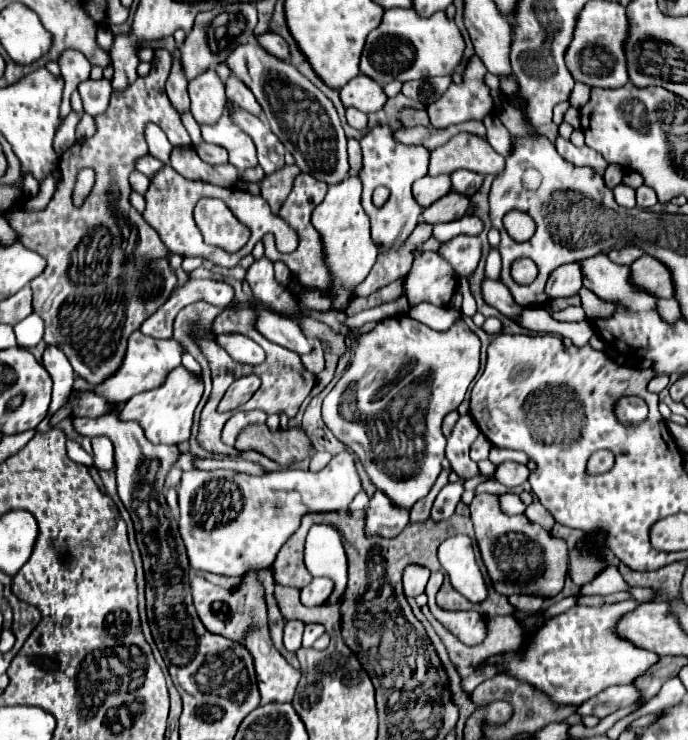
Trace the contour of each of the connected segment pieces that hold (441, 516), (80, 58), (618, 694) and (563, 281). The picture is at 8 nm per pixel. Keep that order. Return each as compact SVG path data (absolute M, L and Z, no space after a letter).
M458 480L456 484L446 484L440 490L440 494L438 494L438 498L434 500L434 506L432 506L432 520L434 522L446 520L446 518L450 518L454 514L454 508L460 502L460 496L464 492L462 482L464 480Z
M66 50L60 56L58 66L60 66L62 78L64 78L64 98L62 98L60 112L62 112L62 118L66 118L72 112L72 108L70 108L70 94L76 90L76 86L82 80L90 78L90 62L78 50Z
M632 684L626 686L610 686L608 690L602 690L598 696L590 698L588 702L578 706L578 714L580 716L598 716L604 718L612 712L616 712L618 708L630 706L640 698L638 690Z
M578 262L562 264L550 274L546 282L546 294L550 300L566 298L566 296L578 294L580 286L582 286L582 272L580 272Z

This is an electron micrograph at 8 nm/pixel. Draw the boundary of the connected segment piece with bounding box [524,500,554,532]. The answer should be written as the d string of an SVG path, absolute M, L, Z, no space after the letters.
M534 500L528 508L526 508L526 512L524 512L532 522L536 522L536 524L540 524L544 530L548 530L548 532L552 532L552 526L554 526L554 518L552 518L552 514L538 502L538 500Z

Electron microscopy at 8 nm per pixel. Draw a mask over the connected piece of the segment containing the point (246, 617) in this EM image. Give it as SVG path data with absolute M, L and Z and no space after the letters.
M248 570L242 578L242 584L236 590L226 590L214 584L208 584L204 578L194 576L190 580L192 588L192 598L194 606L198 610L198 616L202 624L214 632L220 634L232 642L240 642L246 646L254 658L254 668L256 668L256 680L258 680L258 690L260 690L260 704L268 702L292 702L296 684L300 680L300 670L292 668L286 658L274 648L272 638L270 638L270 628L268 628L268 610L266 610L266 600L264 600L264 586L258 580L256 570Z

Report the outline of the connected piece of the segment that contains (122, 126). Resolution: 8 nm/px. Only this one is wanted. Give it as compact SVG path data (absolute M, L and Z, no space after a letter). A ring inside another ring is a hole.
M156 48L150 74L146 78L138 78L134 84L130 84L122 92L112 92L108 110L94 118L96 134L88 140L80 140L76 144L76 148L70 148L66 154L62 154L60 166L58 166L60 182L58 182L58 188L46 210L24 212L22 208L14 206L6 212L10 226L20 234L20 242L26 248L36 250L48 262L46 270L38 278L34 278L30 284L32 292L34 292L34 312L44 320L44 326L46 326L44 342L58 346L70 360L74 372L80 374L82 378L86 378L90 384L100 384L104 378L108 378L120 366L124 352L126 352L126 340L134 330L140 328L144 334L148 334L152 338L170 338L172 322L184 306L198 302L198 300L210 302L218 308L228 308L232 304L234 290L226 282L192 280L192 282L186 282L182 288L174 290L176 276L168 266L168 258L166 258L168 248L164 248L156 230L152 230L152 226L148 226L144 222L144 218L128 202L128 196L130 196L128 176L134 170L136 158L148 154L148 146L144 140L144 126L148 122L158 124L164 130L164 134L168 136L172 146L190 146L190 136L188 136L186 128L182 126L180 116L168 102L168 96L164 94L164 84L170 74L172 60L174 58L166 48ZM82 168L94 168L98 172L98 176L96 176L96 186L94 186L92 194L88 194L88 198L84 200L82 206L76 206L72 200L72 192L74 192L74 184L76 184L76 174Z

